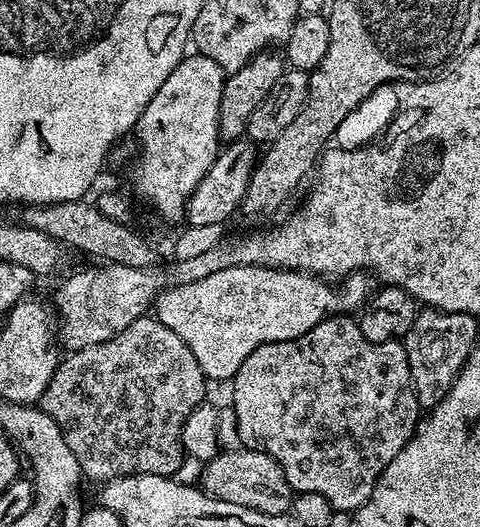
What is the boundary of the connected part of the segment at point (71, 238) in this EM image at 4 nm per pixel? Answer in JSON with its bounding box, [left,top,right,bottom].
[23,199,161,269]

